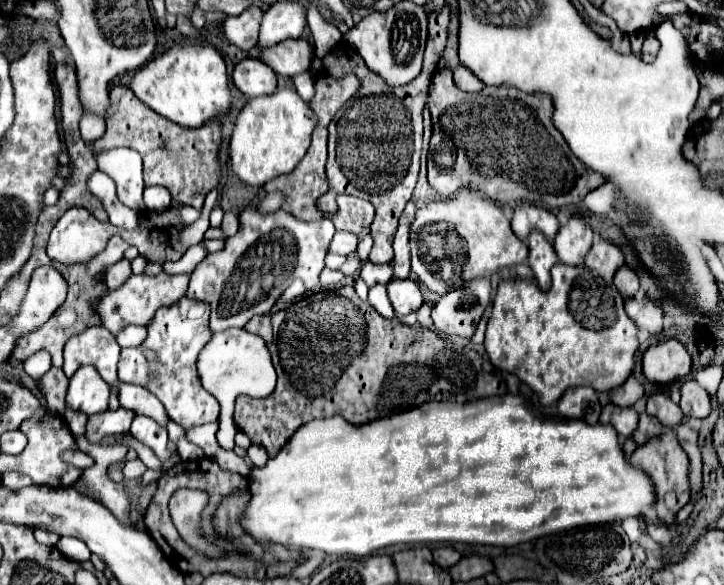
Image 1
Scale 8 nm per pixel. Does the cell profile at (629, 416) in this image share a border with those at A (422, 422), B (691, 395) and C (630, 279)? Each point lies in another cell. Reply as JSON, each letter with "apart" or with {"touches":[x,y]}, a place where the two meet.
{"A":{"touches":[615,431]},"B":"apart","C":"apart"}

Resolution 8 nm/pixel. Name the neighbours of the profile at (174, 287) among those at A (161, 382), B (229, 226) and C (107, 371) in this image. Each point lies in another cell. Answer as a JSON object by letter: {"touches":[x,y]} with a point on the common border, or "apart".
{"A":{"touches":[165,306]},"B":"apart","C":{"touches":[109,331]}}

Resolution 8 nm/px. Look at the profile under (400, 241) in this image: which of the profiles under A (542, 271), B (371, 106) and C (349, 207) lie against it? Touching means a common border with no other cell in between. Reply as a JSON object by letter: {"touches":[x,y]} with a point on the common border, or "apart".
{"A":"apart","B":{"touches":[393,238]},"C":"apart"}

